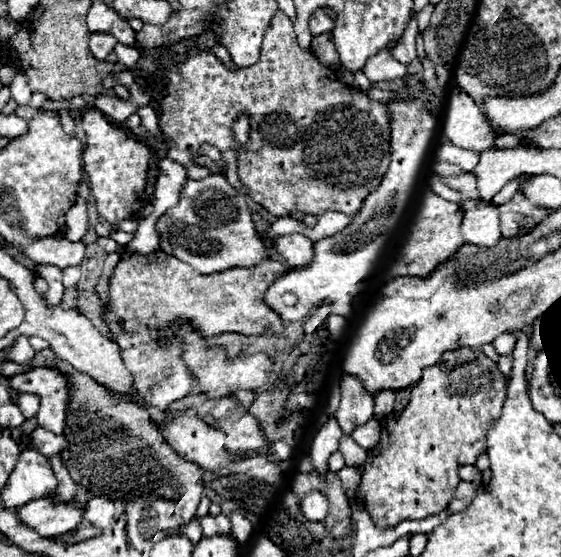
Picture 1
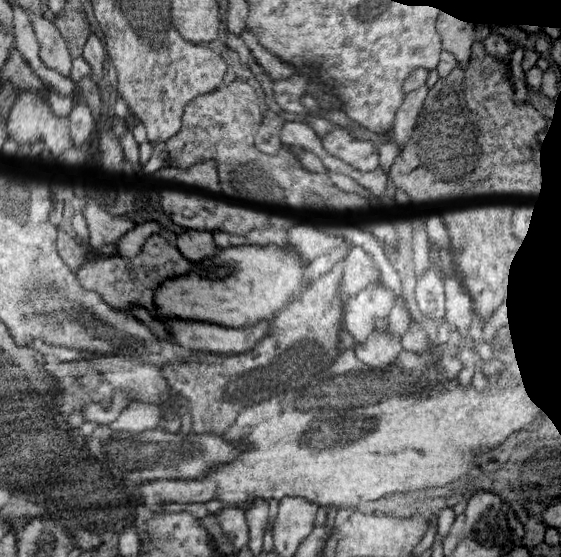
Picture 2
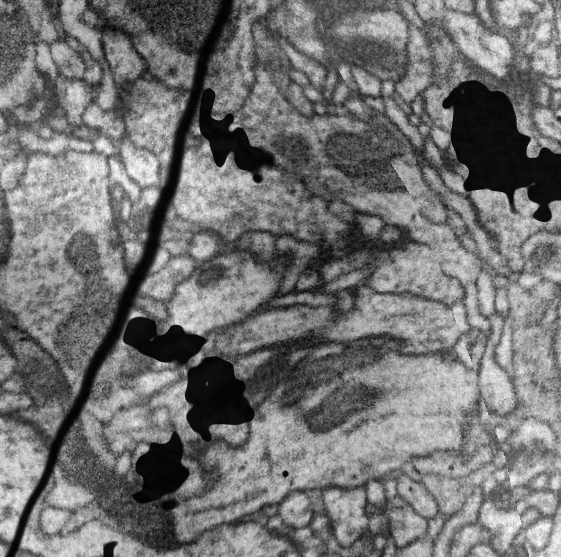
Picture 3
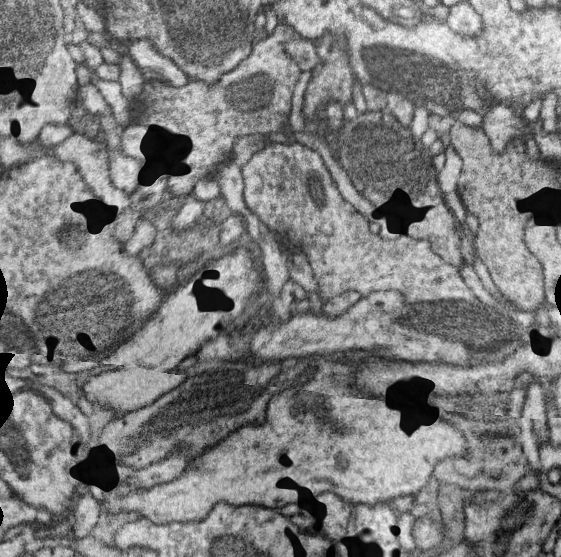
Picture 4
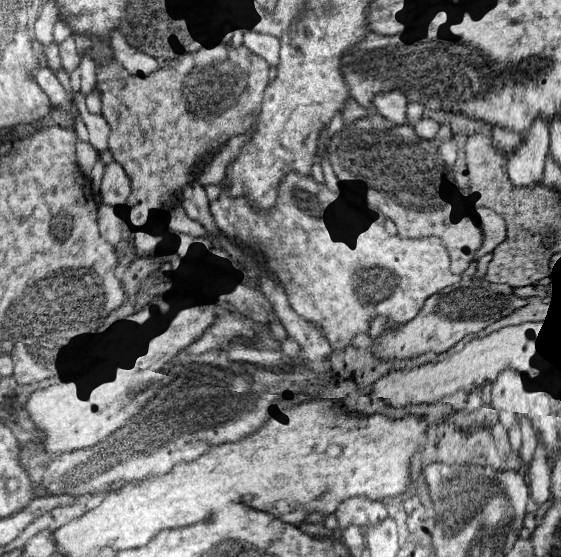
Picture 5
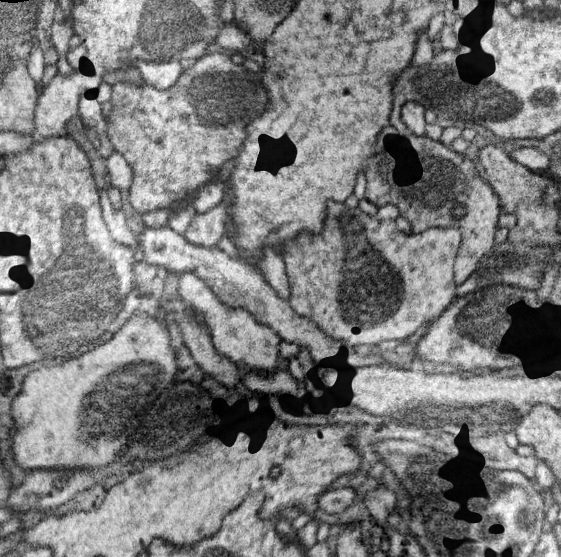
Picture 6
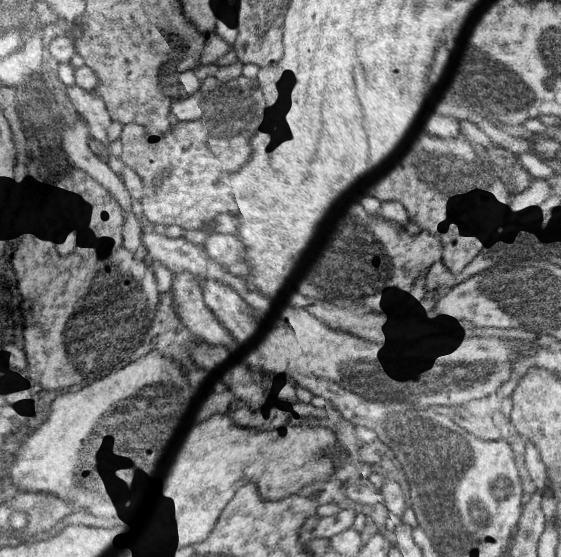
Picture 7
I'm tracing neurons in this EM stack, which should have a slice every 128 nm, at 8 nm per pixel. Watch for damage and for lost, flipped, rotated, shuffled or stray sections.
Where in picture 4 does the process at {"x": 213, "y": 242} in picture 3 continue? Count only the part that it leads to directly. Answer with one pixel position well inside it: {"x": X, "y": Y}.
{"x": 232, "y": 227}

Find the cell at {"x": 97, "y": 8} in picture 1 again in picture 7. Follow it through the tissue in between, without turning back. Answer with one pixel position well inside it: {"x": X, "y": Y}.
{"x": 188, "y": 110}

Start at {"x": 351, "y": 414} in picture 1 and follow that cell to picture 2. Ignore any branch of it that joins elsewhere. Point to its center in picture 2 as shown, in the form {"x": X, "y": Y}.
{"x": 297, "y": 519}

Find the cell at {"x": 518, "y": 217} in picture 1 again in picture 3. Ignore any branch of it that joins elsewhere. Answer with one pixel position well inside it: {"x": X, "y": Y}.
{"x": 548, "y": 252}

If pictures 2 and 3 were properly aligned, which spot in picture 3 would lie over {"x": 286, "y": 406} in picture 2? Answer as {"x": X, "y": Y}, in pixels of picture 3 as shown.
{"x": 314, "y": 377}

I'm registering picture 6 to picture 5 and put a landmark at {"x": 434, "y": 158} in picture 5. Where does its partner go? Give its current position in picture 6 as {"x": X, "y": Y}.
{"x": 443, "y": 157}

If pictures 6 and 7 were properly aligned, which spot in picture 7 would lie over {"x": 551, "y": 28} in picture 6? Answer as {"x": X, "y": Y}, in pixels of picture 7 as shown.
{"x": 549, "y": 6}

